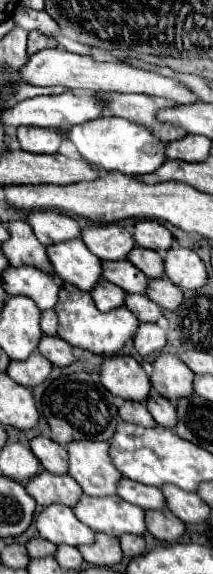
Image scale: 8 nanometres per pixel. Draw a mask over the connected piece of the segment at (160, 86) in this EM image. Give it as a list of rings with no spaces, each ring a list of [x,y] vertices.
[[[55,47],[55,49],[43,49],[37,51],[35,55],[31,55],[27,59],[27,63],[23,65],[23,69],[17,71],[21,81],[27,81],[31,85],[63,85],[69,89],[87,89],[87,91],[117,91],[117,93],[147,93],[147,95],[159,95],[159,97],[167,97],[175,103],[193,103],[197,101],[197,97],[185,89],[179,81],[175,79],[167,79],[143,69],[135,69],[129,67],[123,61],[93,61],[91,57],[81,57],[75,53],[65,51],[63,47]]]

